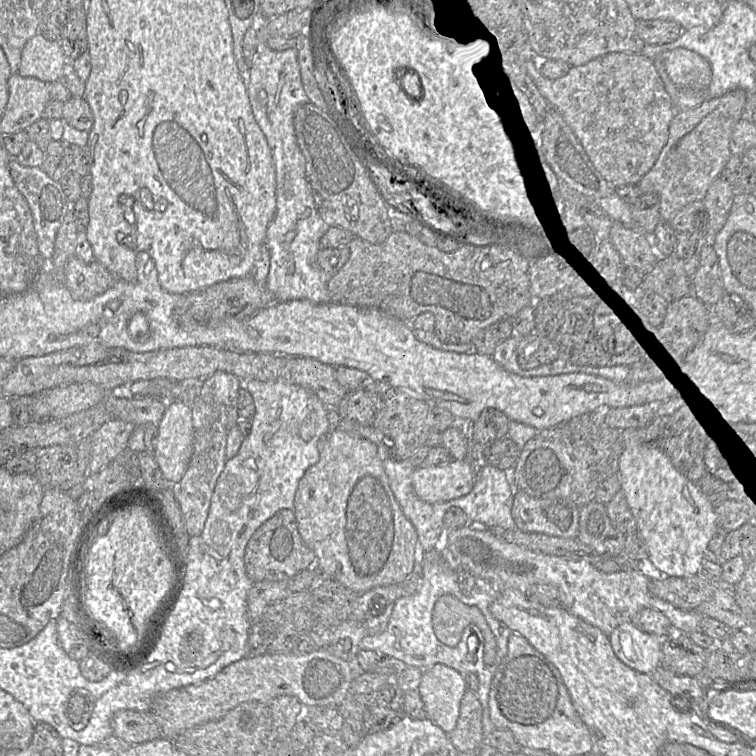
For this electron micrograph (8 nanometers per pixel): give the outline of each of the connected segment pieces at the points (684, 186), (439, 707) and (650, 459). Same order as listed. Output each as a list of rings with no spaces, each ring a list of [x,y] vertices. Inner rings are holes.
[[[732,90],[710,98],[690,109],[677,109],[669,126],[668,140],[652,168],[641,178],[642,193],[655,192],[660,198],[660,216],[670,222],[685,205],[702,200],[709,187],[732,155],[731,136],[734,125],[743,117],[747,93]]]
[[[444,664],[425,669],[417,688],[428,718],[447,734],[456,727],[460,705],[467,690],[465,675]]]
[[[624,448],[618,461],[620,490],[636,523],[637,537],[647,550],[650,579],[697,576],[705,562],[705,550],[717,531],[714,508],[696,483],[678,471],[660,448]]]

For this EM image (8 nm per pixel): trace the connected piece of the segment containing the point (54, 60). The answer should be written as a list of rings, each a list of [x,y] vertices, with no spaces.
[[[36,34],[29,39],[21,56],[18,74],[34,77],[43,82],[59,81],[66,57],[58,41],[51,41]]]

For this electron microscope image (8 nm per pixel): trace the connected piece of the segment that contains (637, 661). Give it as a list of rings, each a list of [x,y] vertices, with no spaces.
[[[630,623],[617,627],[609,636],[616,657],[631,669],[651,674],[662,661],[661,644],[665,637],[639,631]]]

